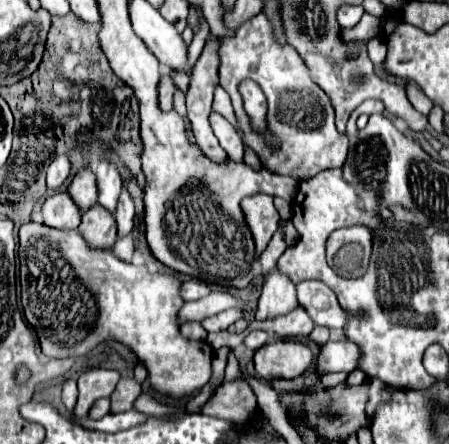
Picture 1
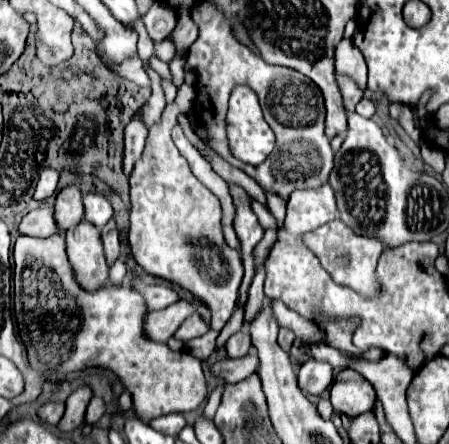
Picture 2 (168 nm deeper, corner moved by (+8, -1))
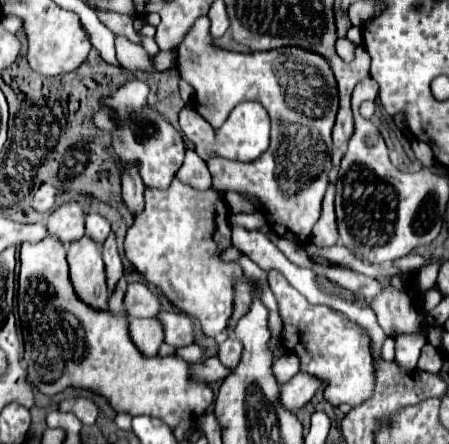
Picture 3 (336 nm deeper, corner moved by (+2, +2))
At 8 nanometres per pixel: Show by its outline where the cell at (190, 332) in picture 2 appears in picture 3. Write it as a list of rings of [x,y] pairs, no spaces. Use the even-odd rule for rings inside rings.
[[[160,310],[158,314],[158,320],[164,328],[164,342],[170,344],[170,346],[188,346],[192,344],[192,320],[186,316],[186,314],[180,314],[180,312],[166,312],[166,310]]]

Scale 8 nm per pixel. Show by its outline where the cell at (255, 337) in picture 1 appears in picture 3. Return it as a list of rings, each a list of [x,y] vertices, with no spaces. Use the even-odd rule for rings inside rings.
[[[230,336],[226,338],[220,346],[218,346],[218,360],[226,366],[226,368],[236,368],[240,362],[240,354],[242,354],[242,344]]]

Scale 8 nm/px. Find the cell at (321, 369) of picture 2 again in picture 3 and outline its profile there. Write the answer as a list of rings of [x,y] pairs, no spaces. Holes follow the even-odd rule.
[[[298,372],[290,382],[280,386],[278,402],[282,404],[282,408],[286,408],[290,412],[296,412],[296,410],[300,410],[302,406],[306,406],[310,402],[310,398],[314,396],[314,392],[320,386],[322,386],[320,380]]]

